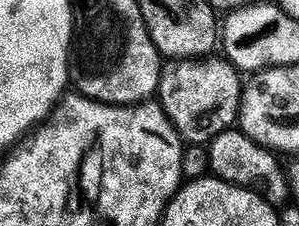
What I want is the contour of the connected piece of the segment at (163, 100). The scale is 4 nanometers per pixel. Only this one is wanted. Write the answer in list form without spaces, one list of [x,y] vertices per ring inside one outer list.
[[[209,56],[199,60],[176,60],[169,66],[172,67],[158,78],[158,101],[163,106],[166,116],[174,124],[174,128],[180,134],[181,139],[188,146],[208,146],[217,136],[225,134],[237,125],[242,91],[242,74],[231,62],[220,56]]]

